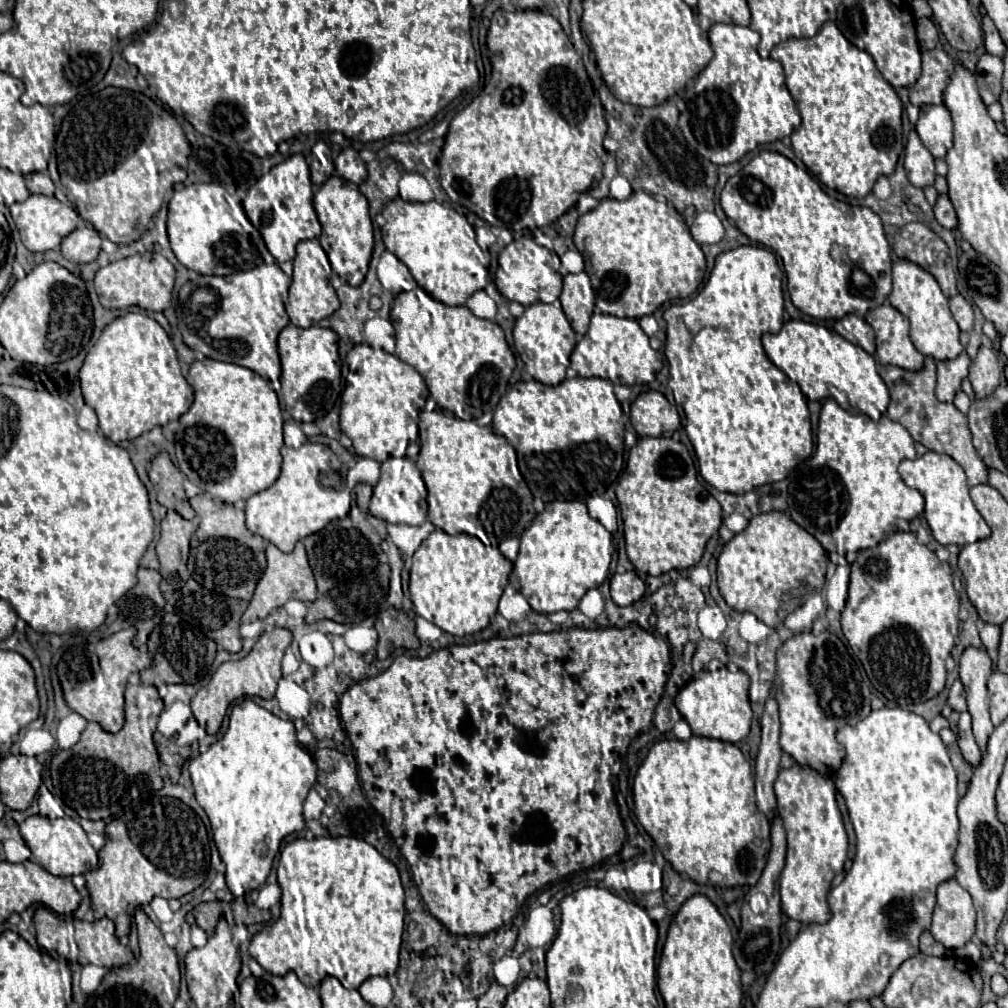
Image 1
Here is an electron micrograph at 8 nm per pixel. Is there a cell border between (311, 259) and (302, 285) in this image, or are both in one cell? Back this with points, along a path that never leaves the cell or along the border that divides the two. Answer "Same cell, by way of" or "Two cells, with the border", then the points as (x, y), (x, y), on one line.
Same cell, by way of (299, 273)

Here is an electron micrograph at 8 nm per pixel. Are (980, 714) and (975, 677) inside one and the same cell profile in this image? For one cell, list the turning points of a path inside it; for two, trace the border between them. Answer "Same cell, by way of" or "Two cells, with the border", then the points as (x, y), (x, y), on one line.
Same cell, by way of (977, 696)

